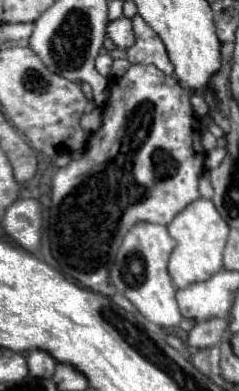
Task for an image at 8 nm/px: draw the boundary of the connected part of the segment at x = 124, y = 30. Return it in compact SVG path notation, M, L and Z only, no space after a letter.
M127 17L111 21L107 25L107 35L119 49L129 49L135 43L135 33L133 33L133 27L131 27L131 19L127 19Z

